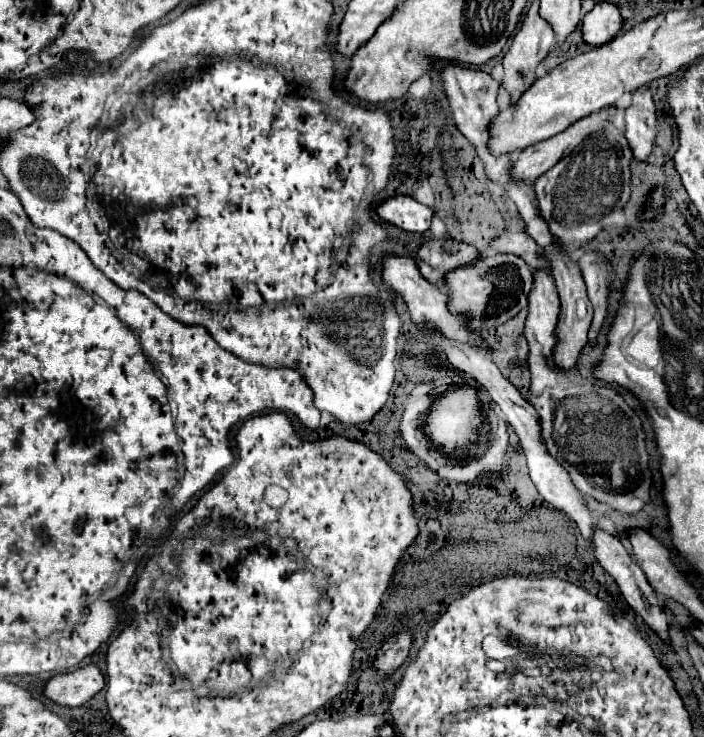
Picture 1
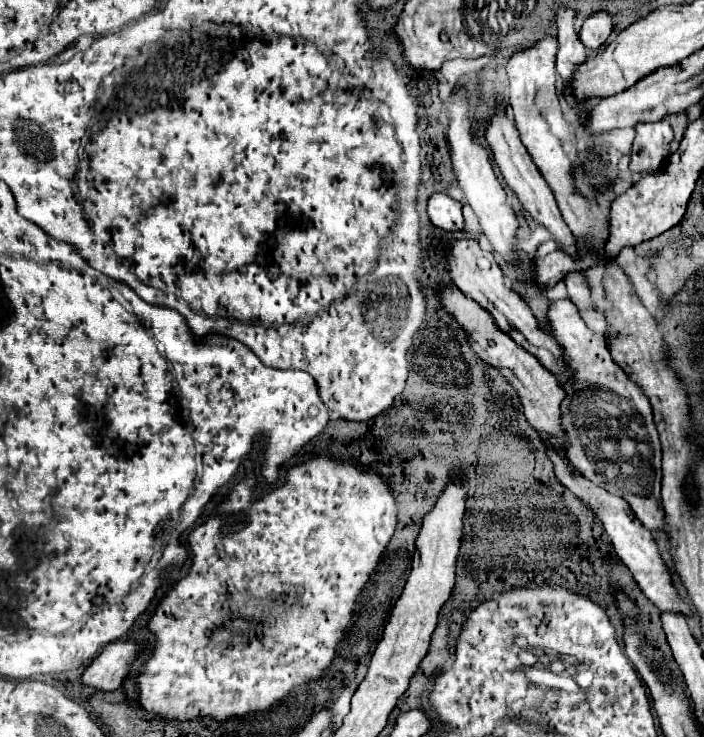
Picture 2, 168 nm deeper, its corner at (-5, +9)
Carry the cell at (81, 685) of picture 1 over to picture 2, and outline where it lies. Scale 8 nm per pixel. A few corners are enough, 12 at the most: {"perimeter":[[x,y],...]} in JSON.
{"perimeter":[[118,641],[86,667],[82,685],[114,691],[130,661],[142,651]]}

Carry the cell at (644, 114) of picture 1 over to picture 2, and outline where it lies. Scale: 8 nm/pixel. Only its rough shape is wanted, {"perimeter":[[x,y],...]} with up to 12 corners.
{"perimeter":[[666,119],[638,123],[630,171],[658,173],[668,157]]}

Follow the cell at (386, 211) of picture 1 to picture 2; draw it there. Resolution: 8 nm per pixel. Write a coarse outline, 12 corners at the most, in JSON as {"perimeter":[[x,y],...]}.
{"perimeter":[[444,193],[430,195],[432,225],[460,231],[462,205]]}

